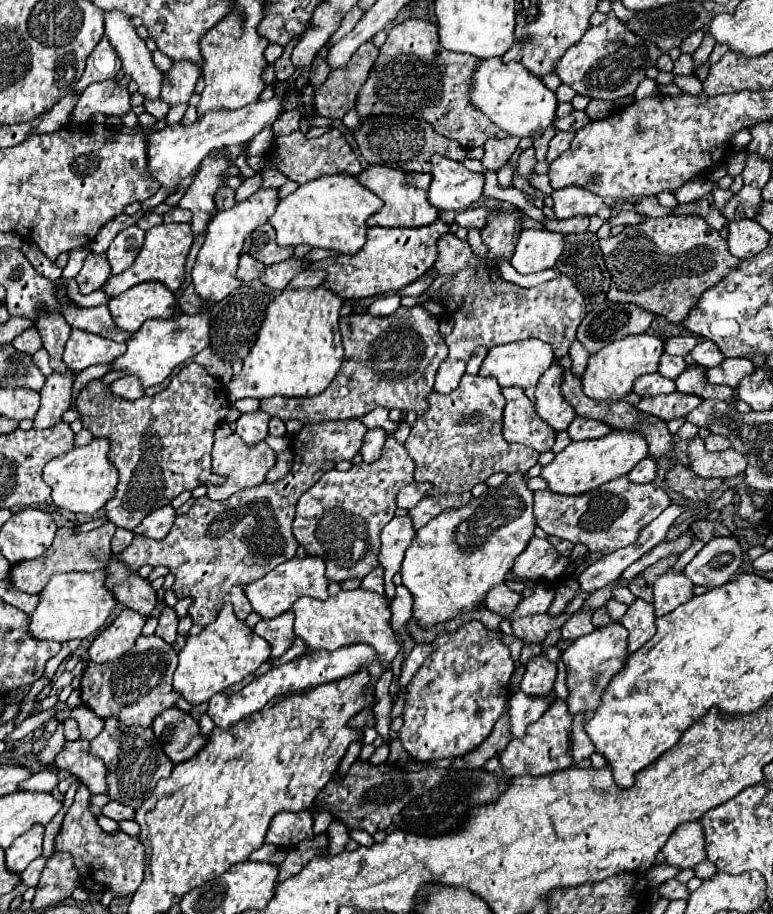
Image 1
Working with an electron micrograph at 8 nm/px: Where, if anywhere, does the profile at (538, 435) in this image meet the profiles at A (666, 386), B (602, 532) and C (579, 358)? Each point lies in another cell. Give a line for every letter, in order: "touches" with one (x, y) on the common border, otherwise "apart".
A: apart
B: apart
C: apart

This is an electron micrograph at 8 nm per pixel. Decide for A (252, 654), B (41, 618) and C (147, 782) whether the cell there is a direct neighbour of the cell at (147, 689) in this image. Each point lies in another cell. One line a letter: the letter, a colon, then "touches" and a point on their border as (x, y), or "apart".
A: touches (173, 674)
B: apart
C: touches (129, 726)

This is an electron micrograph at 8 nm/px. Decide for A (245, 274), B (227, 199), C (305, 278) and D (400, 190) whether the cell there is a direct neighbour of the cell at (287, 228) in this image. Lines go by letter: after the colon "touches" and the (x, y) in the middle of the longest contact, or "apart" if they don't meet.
A: apart
B: apart
C: apart
D: touches (374, 194)

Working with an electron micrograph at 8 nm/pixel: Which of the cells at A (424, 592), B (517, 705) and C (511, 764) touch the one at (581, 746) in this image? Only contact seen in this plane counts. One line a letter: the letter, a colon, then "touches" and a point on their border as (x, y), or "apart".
A: apart
B: apart
C: touches (571, 741)

